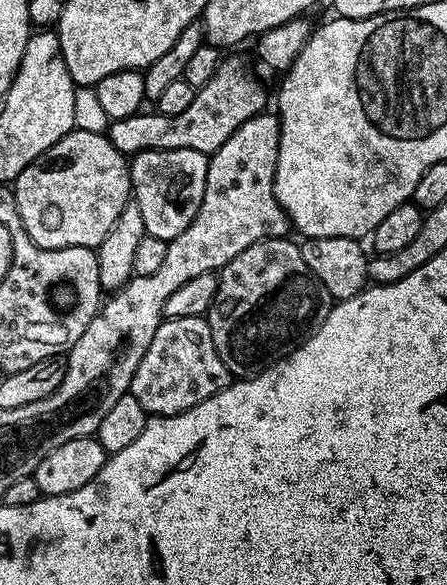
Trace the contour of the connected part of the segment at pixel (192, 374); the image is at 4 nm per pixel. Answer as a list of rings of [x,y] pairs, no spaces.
[[[170,317],[161,321],[158,331],[154,331],[154,339],[146,350],[146,355],[142,355],[142,363],[138,363],[138,371],[132,380],[130,392],[152,417],[173,417],[210,399],[215,393],[225,389],[228,384],[230,384],[230,374],[218,355],[218,347],[214,347],[214,335],[210,335],[207,320],[204,317],[186,319]]]

